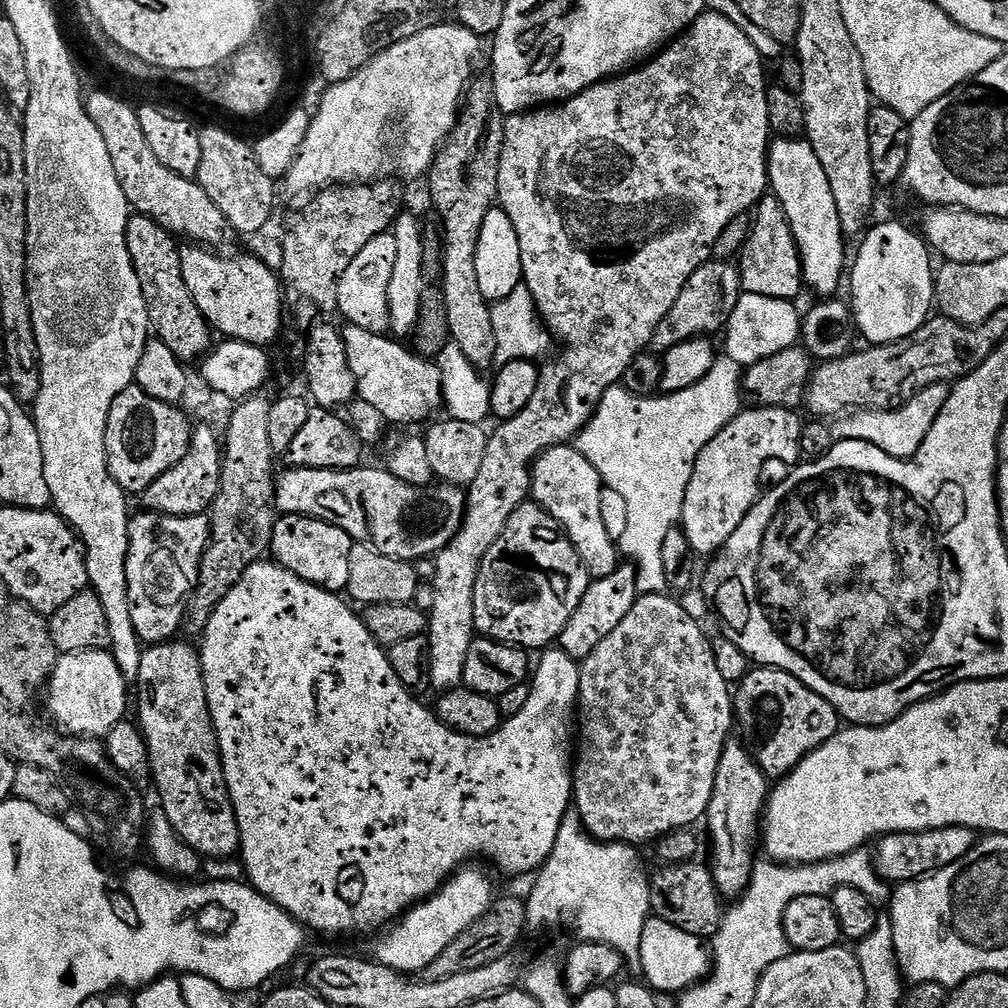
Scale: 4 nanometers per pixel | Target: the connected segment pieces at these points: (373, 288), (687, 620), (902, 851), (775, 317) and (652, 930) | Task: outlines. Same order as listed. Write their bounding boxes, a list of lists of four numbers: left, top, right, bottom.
[[337,233,397,335],[572,594,734,846],[875,826,977,886],[722,292,802,366],[640,918,710,994]]

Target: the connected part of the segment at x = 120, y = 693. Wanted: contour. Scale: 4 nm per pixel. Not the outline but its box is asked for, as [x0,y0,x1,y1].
[46,648,130,738]

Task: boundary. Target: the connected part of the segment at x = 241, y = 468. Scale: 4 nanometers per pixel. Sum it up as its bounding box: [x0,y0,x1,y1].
[183,394,278,637]

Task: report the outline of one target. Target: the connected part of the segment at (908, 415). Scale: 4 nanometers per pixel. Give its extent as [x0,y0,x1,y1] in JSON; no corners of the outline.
[831,384,949,460]

